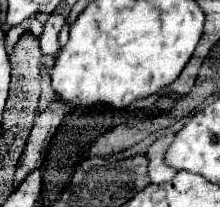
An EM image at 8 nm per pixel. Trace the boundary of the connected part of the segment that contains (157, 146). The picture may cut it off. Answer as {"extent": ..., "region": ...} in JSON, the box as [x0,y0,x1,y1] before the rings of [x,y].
{"extent":[146,137,176,183],"region":[[[160,137],[158,141],[154,141],[146,153],[148,157],[148,175],[150,175],[150,183],[166,183],[176,175],[176,169],[168,167],[164,163],[164,153],[170,147],[172,137]]]}

